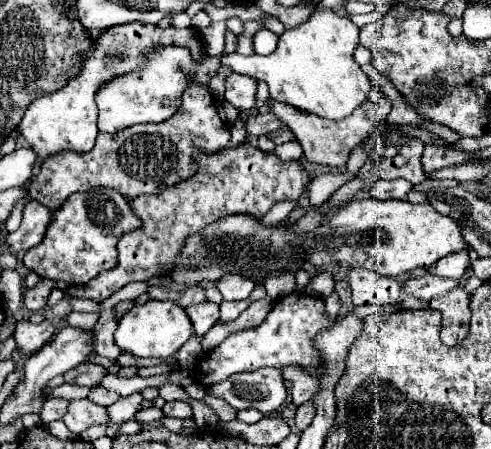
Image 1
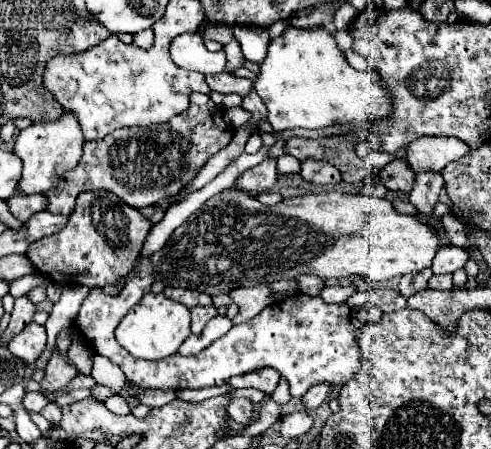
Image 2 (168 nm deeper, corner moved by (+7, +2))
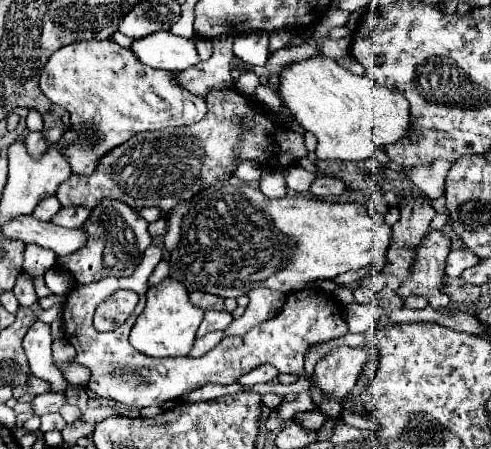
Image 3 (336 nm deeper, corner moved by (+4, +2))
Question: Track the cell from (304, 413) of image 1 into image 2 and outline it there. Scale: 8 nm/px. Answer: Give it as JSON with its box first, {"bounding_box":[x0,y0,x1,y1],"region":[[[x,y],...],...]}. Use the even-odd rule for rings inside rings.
{"bounding_box":[303,385,331,409],"region":[[[313,385],[305,395],[303,395],[303,407],[305,409],[317,409],[323,401],[327,401],[331,391],[331,385]]]}

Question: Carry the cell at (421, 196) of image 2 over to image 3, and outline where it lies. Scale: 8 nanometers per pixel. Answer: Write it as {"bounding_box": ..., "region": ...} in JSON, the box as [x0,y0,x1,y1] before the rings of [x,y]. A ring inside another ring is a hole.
{"bounding_box":[396,229,450,309],"region":[[[430,229],[422,247],[418,249],[416,267],[408,279],[398,287],[396,295],[406,299],[410,295],[422,295],[428,299],[428,305],[442,309],[450,305],[448,295],[442,291],[444,279],[444,261],[450,253],[450,239],[436,229]]]}

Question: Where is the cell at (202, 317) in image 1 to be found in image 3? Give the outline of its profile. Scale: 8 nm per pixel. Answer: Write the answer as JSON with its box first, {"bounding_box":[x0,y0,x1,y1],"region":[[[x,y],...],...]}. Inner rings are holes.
{"bounding_box":[198,311,232,337],"region":[[[206,311],[204,315],[204,321],[198,329],[198,337],[204,337],[206,333],[212,333],[212,331],[226,331],[228,325],[232,323],[232,313],[228,311]]]}

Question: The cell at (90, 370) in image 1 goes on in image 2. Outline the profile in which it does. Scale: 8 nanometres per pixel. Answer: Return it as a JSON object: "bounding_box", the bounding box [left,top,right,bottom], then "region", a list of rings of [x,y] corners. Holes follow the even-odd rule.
{"bounding_box":[41,349,77,393],"region":[[[57,349],[53,351],[53,357],[45,369],[45,379],[41,381],[41,391],[45,393],[53,393],[63,389],[73,377],[77,375],[77,369],[57,353]]]}

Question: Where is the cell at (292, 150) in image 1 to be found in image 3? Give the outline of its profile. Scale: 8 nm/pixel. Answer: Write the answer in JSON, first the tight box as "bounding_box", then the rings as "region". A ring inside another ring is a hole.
{"bounding_box":[284,165,316,193],"region":[[[300,165],[284,169],[284,177],[286,177],[288,187],[290,187],[294,193],[306,193],[306,191],[310,189],[310,185],[314,183],[314,179],[316,179],[314,173],[306,171],[306,169],[300,167]]]}

